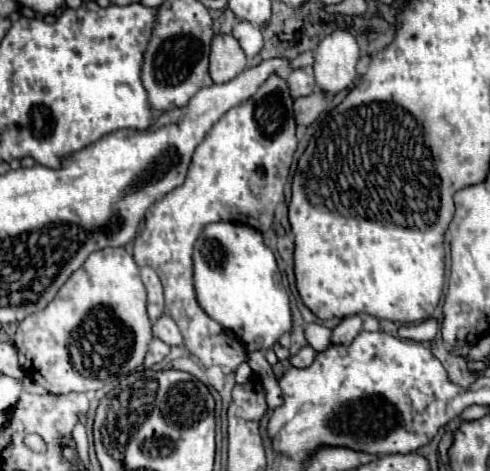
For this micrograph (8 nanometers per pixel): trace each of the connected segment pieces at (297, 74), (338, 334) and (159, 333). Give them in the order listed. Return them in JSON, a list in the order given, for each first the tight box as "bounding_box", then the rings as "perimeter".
[{"bounding_box":[288,69,318,99],"perimeter":[[[294,69],[288,77],[288,85],[290,85],[290,93],[292,93],[294,99],[310,95],[318,89],[316,79],[314,79],[310,69]]]},{"bounding_box":[332,315,362,345],"perimeter":[[[360,315],[346,317],[346,319],[342,319],[334,327],[334,331],[332,331],[332,343],[334,345],[350,345],[360,331],[362,331],[362,319],[360,319]]]},{"bounding_box":[152,315,184,347],"perimeter":[[[162,315],[162,317],[152,325],[152,331],[154,331],[154,337],[166,341],[168,345],[178,345],[178,347],[184,345],[182,333],[180,333],[178,325],[176,325],[174,319],[170,319],[168,315]]]}]

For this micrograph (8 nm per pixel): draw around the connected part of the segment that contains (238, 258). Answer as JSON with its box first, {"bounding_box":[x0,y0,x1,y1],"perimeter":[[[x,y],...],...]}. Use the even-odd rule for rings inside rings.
{"bounding_box":[194,221,292,353],"perimeter":[[[228,221],[206,227],[194,247],[194,287],[202,309],[224,329],[234,331],[248,353],[272,349],[284,333],[292,331],[290,297],[280,285],[274,253],[252,227]]]}

